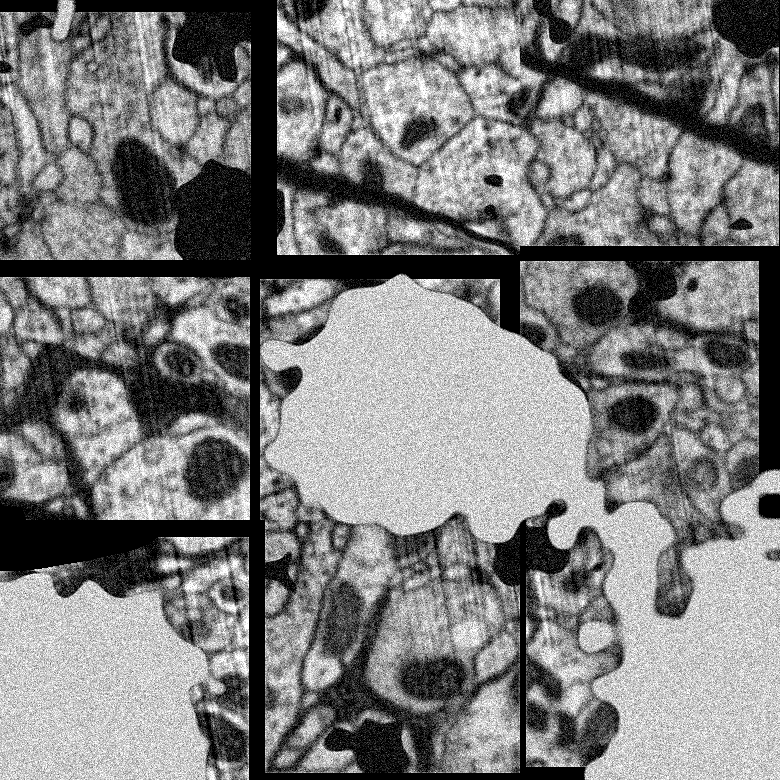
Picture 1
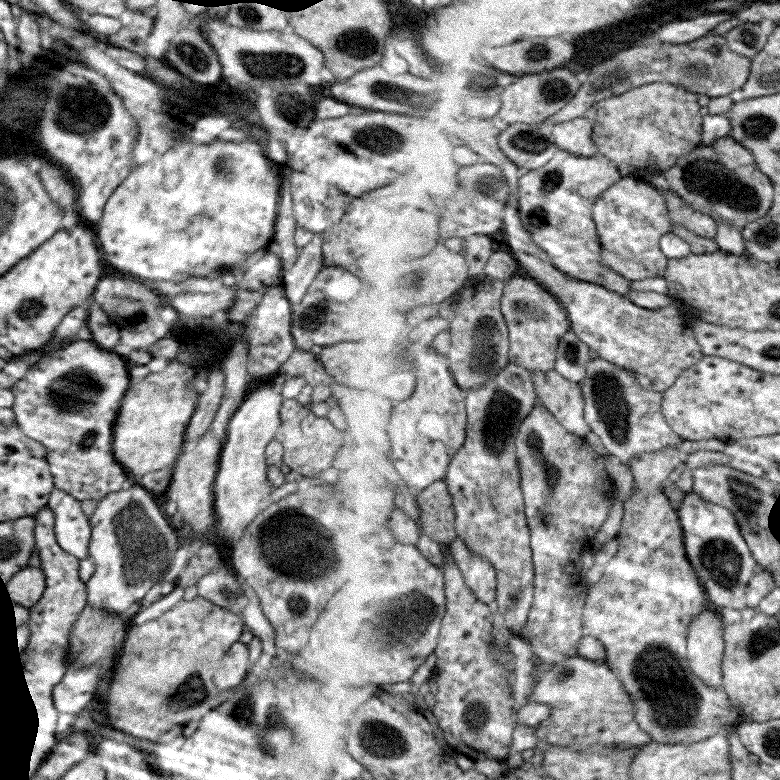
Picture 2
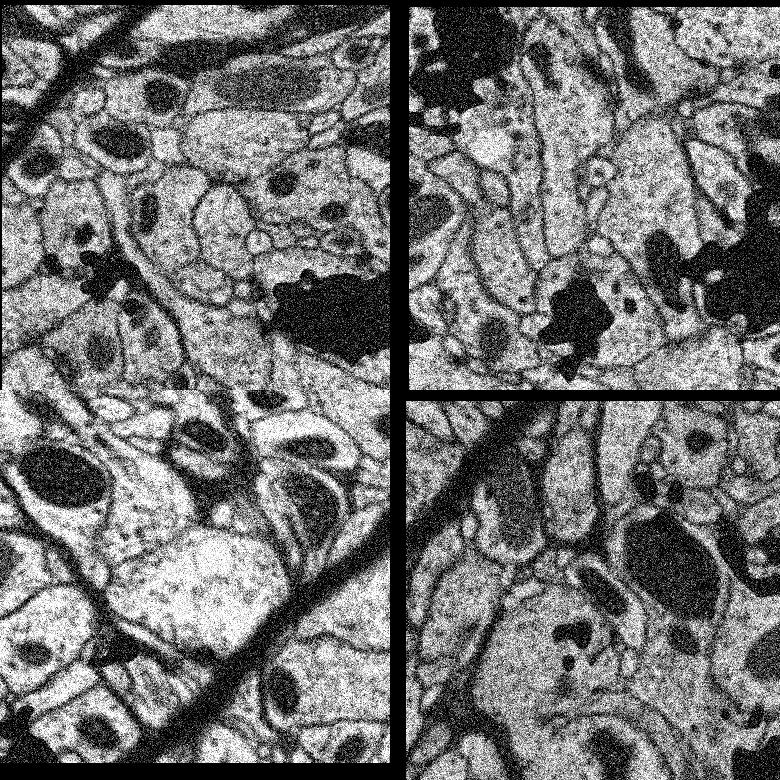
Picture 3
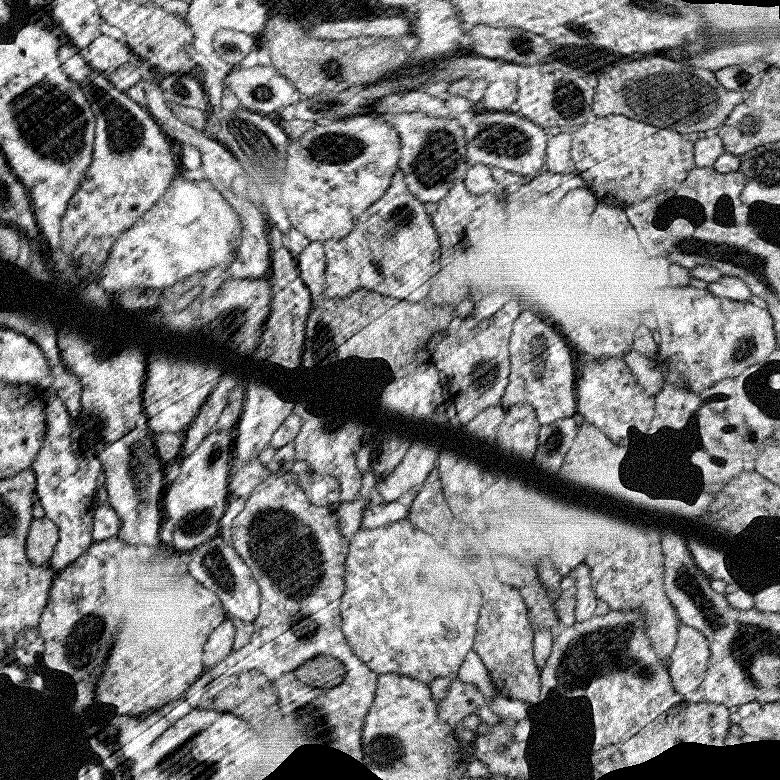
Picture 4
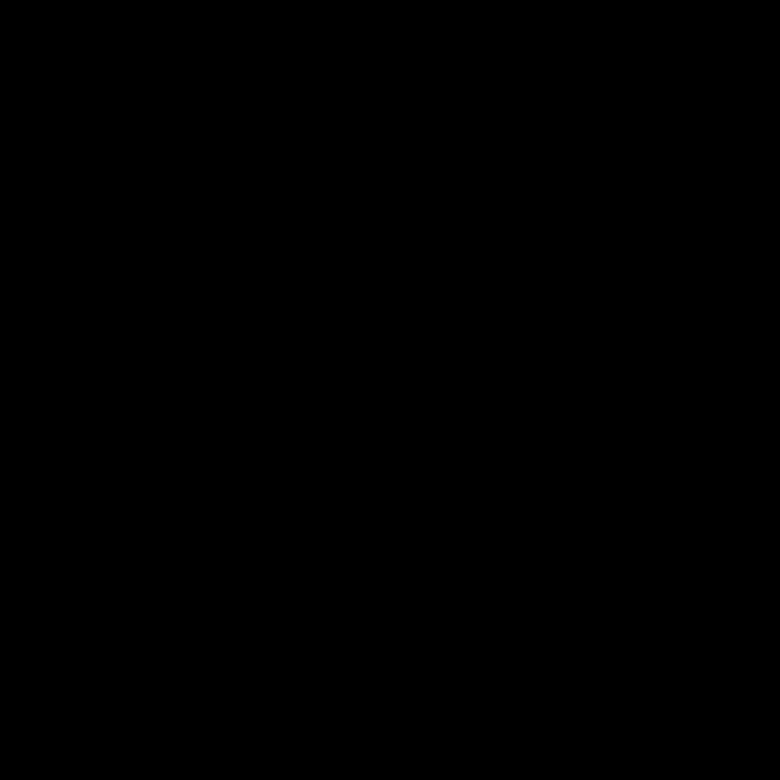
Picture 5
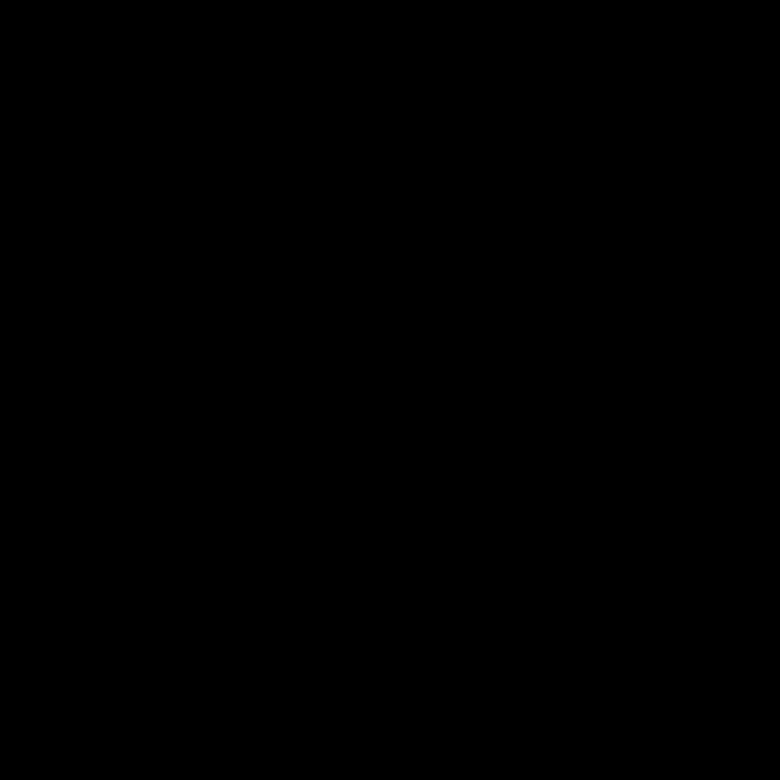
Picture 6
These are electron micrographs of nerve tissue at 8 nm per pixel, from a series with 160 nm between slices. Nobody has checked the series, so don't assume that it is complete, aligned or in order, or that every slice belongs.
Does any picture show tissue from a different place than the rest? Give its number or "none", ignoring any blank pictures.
none

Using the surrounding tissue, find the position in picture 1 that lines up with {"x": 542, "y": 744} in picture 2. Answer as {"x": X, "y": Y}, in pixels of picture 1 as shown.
{"x": 33, "y": 220}

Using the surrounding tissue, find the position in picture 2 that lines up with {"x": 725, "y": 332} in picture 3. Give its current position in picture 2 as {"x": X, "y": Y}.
{"x": 719, "y": 723}

